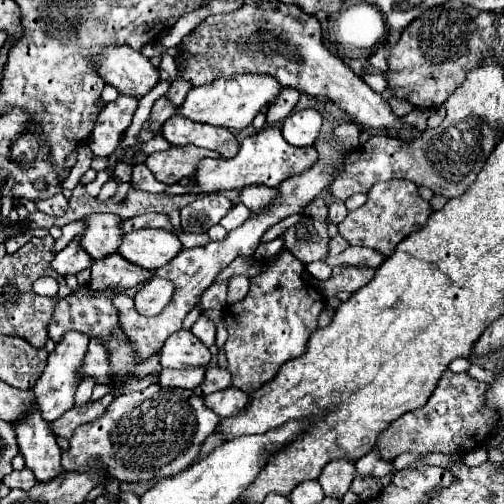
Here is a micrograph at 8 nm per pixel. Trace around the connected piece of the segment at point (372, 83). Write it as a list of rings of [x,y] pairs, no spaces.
[[[365,75],[363,79],[365,79],[365,83],[367,83],[373,91],[377,91],[377,93],[381,93],[381,91],[387,87],[387,79],[385,79],[383,75]]]

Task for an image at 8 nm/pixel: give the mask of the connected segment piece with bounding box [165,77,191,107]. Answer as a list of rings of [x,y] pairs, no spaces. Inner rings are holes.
[[[177,77],[177,79],[171,83],[171,87],[169,87],[169,91],[167,91],[165,97],[167,97],[175,107],[181,107],[181,103],[185,101],[189,89],[191,89],[191,85],[189,85],[185,79]]]

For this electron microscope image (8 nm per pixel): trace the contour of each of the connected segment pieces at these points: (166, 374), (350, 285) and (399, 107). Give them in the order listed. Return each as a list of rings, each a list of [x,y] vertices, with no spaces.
[[[185,367],[185,369],[163,369],[159,383],[163,387],[183,387],[195,389],[203,383],[209,367]]]
[[[335,267],[333,275],[329,281],[321,283],[323,297],[333,297],[339,291],[355,293],[357,289],[365,287],[375,275],[375,269],[365,269],[365,267]]]
[[[387,99],[389,101],[389,105],[391,105],[391,109],[393,109],[393,113],[395,115],[399,115],[399,117],[405,117],[407,113],[411,113],[415,107],[413,105],[409,105],[407,101],[403,101],[403,99]]]

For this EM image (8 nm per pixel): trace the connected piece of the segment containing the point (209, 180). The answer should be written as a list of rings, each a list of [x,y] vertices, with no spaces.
[[[269,125],[261,133],[245,137],[239,155],[233,159],[203,159],[199,163],[199,171],[195,175],[195,193],[215,193],[223,189],[241,189],[245,185],[267,185],[267,187],[277,187],[283,179],[295,173],[303,173],[317,161],[317,151],[315,147],[291,147],[283,135],[281,127]]]

